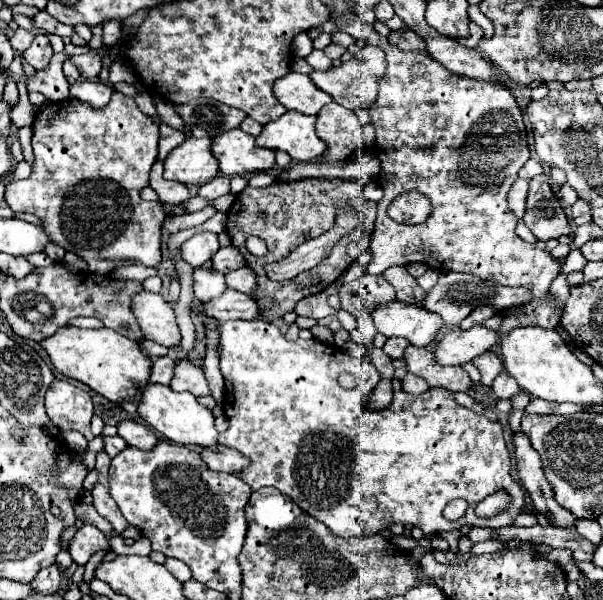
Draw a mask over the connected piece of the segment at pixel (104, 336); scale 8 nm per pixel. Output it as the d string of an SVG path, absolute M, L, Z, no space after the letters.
M67 326L61 332L53 334L49 340L43 340L41 346L61 374L87 384L91 390L119 404L127 414L137 414L141 390L149 384L153 362L135 340L129 340L111 328L83 330Z

